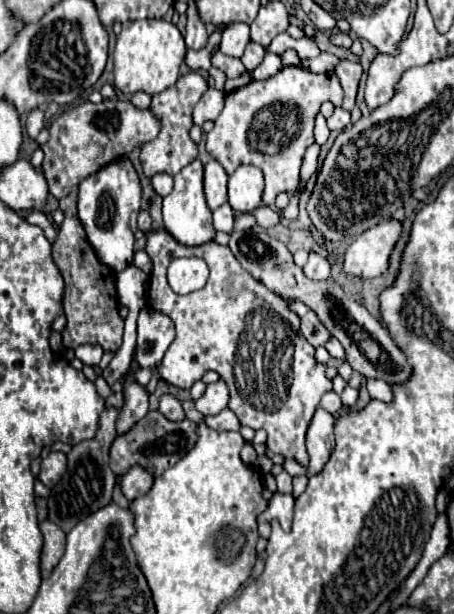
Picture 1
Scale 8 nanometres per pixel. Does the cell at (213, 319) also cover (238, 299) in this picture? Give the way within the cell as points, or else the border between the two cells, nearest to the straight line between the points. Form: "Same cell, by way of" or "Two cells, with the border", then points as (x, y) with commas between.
Same cell, by way of (230, 311)

